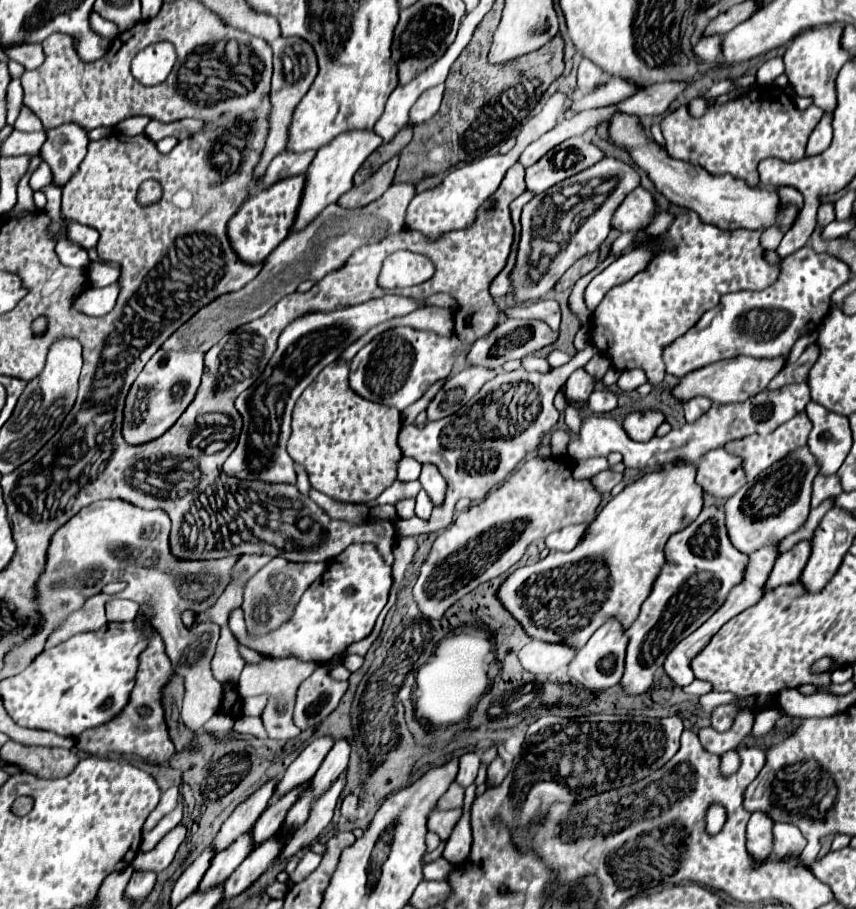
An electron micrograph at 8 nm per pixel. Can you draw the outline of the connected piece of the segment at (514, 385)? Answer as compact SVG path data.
M571 362L551 370L549 374L527 372L525 368L501 372L457 414L437 422L427 422L423 427L403 426L399 432L402 453L415 458L419 464L435 464L447 482L447 498L443 506L435 508L427 522L415 516L411 520L403 520L403 526L415 526L415 532L419 534L445 530L453 520L453 506L459 498L479 500L485 498L491 488L501 484L557 424L559 412L553 406L553 398L569 376Z

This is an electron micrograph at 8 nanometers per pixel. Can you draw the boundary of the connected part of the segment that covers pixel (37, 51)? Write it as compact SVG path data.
M23 44L23 46L7 46L3 50L11 60L17 60L25 70L35 70L43 64L43 48L41 44Z

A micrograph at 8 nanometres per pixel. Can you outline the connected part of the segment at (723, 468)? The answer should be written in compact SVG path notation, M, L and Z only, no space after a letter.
M725 448L707 452L697 466L697 482L717 498L733 496L745 484L743 458L727 454Z

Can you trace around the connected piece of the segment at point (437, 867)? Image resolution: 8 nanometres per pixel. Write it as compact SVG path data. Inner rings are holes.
M437 858L435 862L429 862L423 866L423 879L428 881L445 880L451 868L453 868L453 864L449 864L443 858Z

